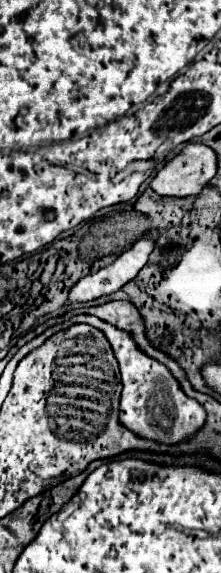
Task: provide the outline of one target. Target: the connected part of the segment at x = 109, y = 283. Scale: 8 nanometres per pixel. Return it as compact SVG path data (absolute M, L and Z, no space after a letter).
M150 239L136 241L126 253L122 253L112 265L100 269L94 275L88 275L76 283L76 287L70 291L68 303L76 301L92 301L100 295L110 295L118 291L122 285L132 281L138 271L146 265L148 255L152 253L154 243Z

